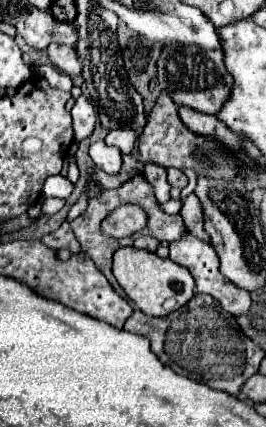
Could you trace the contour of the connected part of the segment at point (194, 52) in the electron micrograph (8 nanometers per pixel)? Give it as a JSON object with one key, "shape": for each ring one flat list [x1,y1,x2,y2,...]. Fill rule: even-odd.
{"shape":[[167,44,157,62,157,80,171,94,173,102,207,114,219,112,233,90,233,76,225,68,223,50,201,50,197,46]]}

